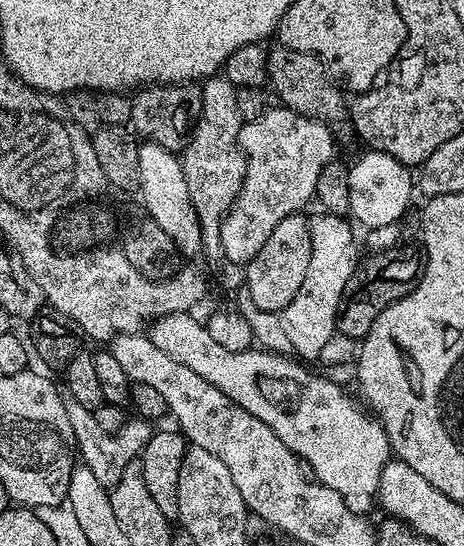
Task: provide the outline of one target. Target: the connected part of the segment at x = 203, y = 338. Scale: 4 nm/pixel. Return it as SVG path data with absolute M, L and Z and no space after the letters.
M189 312L163 316L148 327L147 337L155 344L155 348L167 352L167 356L171 356L175 364L191 368L195 376L203 376L203 380L215 384L215 388L219 388L219 392L223 392L232 402L239 404L239 408L263 420L263 424L267 424L267 428L271 428L271 432L275 432L275 436L279 436L279 440L287 444L289 451L303 460L316 481L327 488L335 488L353 513L368 515L369 509L375 506L379 476L391 461L389 437L376 417L366 412L362 403L354 395L353 399L339 383L332 382L321 374L312 374L305 367L308 365L294 360L288 353L268 354L265 350L257 350L258 348L250 348L243 352L227 352L227 348L221 347L211 336L211 332L207 332L205 322L192 318L193 316Z

